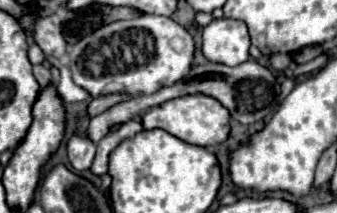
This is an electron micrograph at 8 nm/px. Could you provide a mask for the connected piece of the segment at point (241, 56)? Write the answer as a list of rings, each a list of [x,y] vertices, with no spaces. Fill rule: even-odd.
[[[216,18],[202,30],[202,52],[210,62],[236,66],[250,58],[250,36],[242,20]]]

